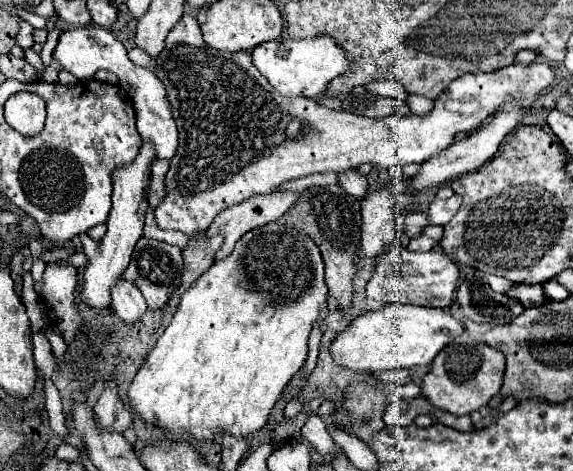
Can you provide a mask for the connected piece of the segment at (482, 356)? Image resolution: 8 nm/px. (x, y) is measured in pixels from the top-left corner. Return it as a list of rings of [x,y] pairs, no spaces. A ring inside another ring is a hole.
[[[487,343],[479,345],[447,345],[433,361],[431,371],[423,377],[421,393],[423,397],[439,409],[445,409],[453,415],[469,415],[479,407],[487,405],[501,389],[505,371],[505,357],[501,351],[489,347]]]

